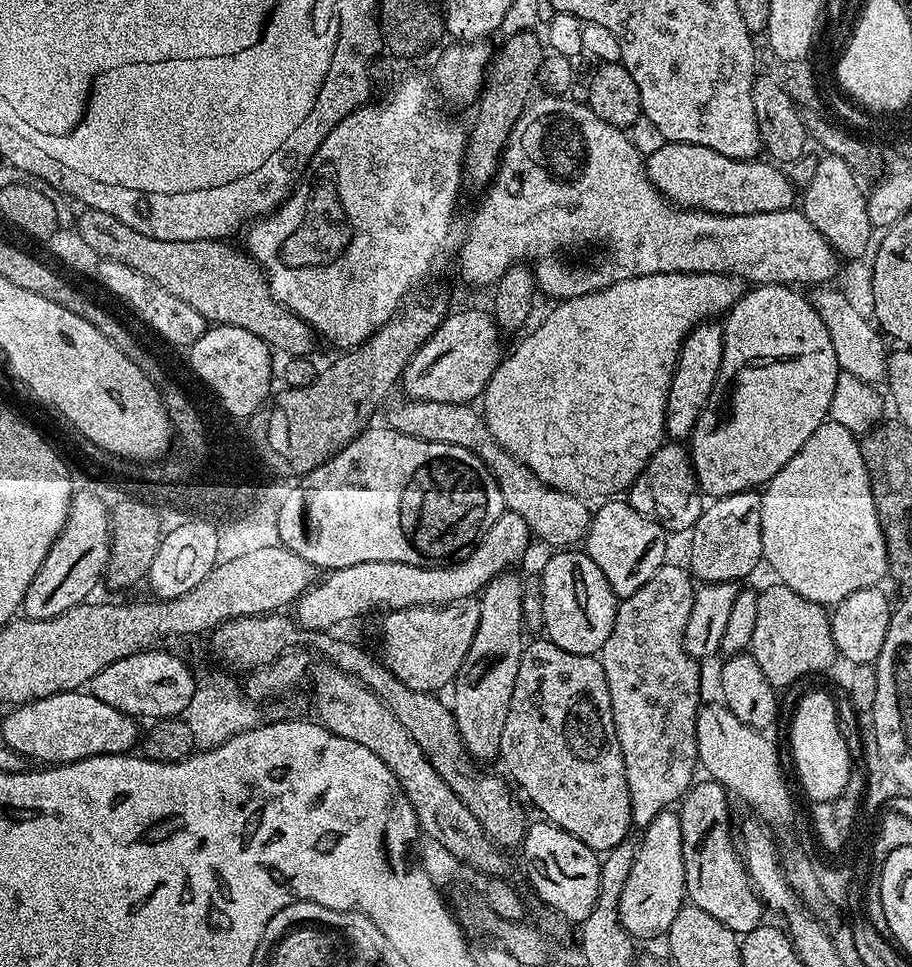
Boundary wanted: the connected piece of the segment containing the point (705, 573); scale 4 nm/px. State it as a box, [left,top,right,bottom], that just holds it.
[687,492,764,584]

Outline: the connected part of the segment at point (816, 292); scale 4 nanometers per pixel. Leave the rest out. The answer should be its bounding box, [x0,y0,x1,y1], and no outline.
[810,287,890,385]

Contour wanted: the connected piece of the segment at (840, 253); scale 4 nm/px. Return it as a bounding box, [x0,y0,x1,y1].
[802,155,874,261]

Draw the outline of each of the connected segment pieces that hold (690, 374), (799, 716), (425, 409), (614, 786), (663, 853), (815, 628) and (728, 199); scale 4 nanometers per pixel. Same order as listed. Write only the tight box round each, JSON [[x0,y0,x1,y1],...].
[[664,322,724,442],[788,692,852,803],[387,399,592,550],[499,638,633,854],[620,810,686,942],[750,582,838,690],[646,142,798,216]]

